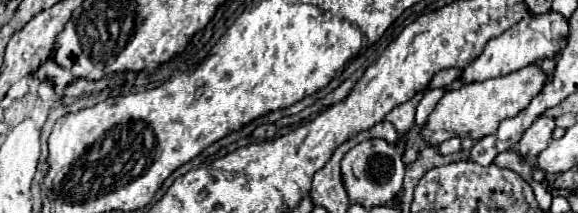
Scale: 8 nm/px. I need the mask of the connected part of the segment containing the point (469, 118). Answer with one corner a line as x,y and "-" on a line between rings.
532,63
520,71
480,81
480,83
470,83
462,85
456,91
448,91
434,111
428,115
426,127
422,129
422,137
430,141
432,145
440,145
442,141
450,137
470,137
470,139
480,139
486,135
496,133
500,121
518,115
522,109
530,105
530,101
542,91
542,87
550,81
550,75
542,71
538,63

